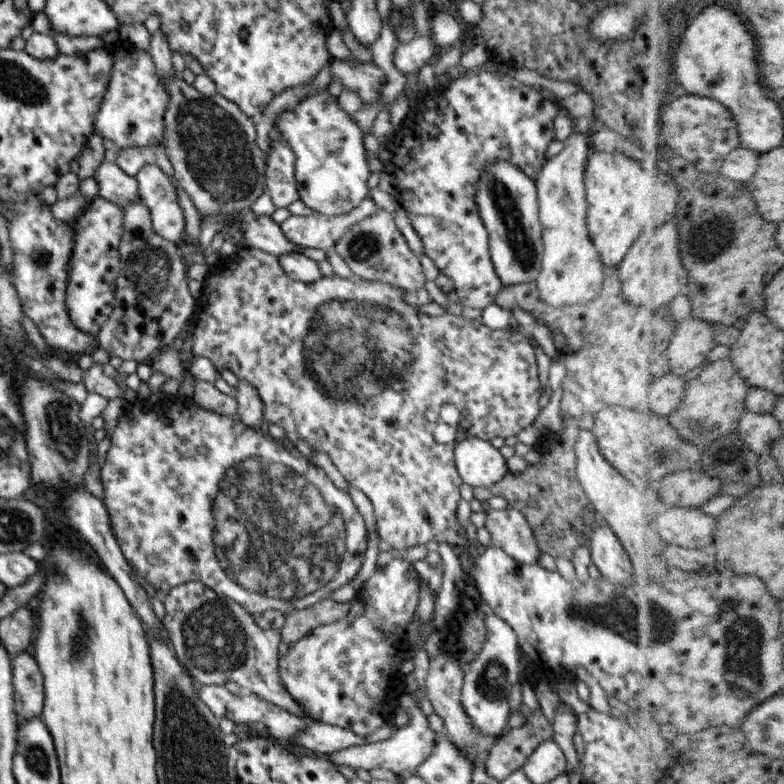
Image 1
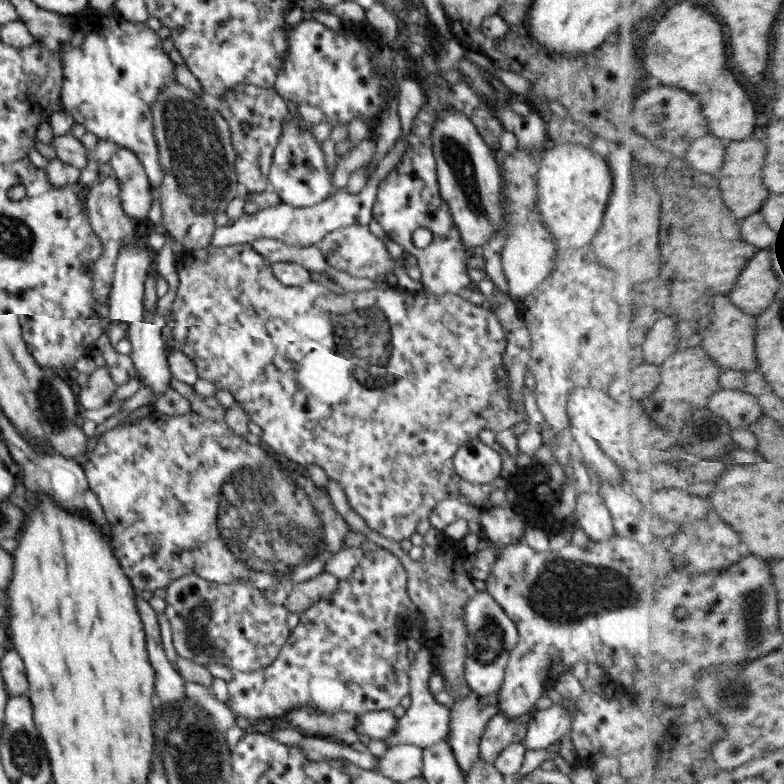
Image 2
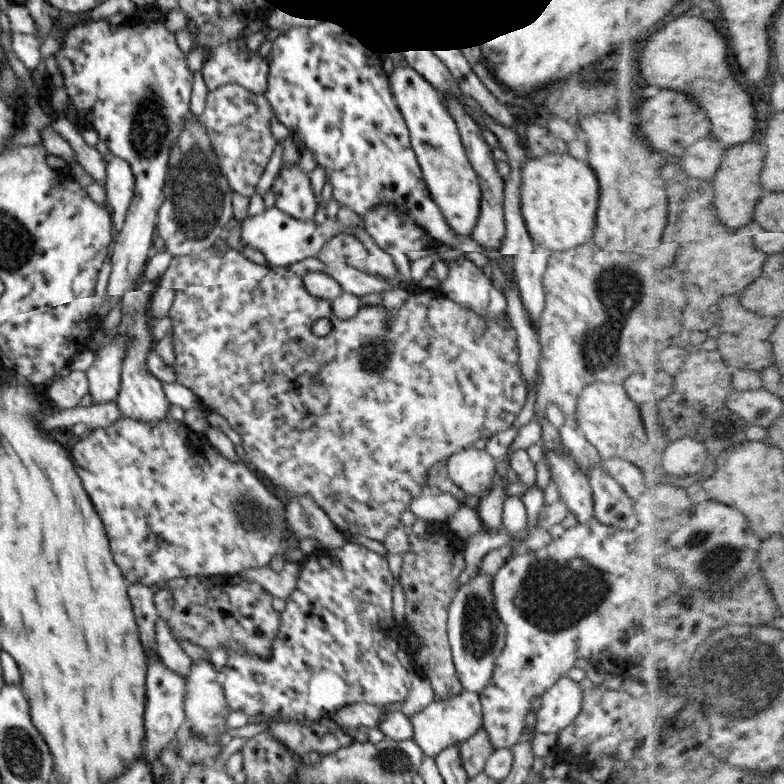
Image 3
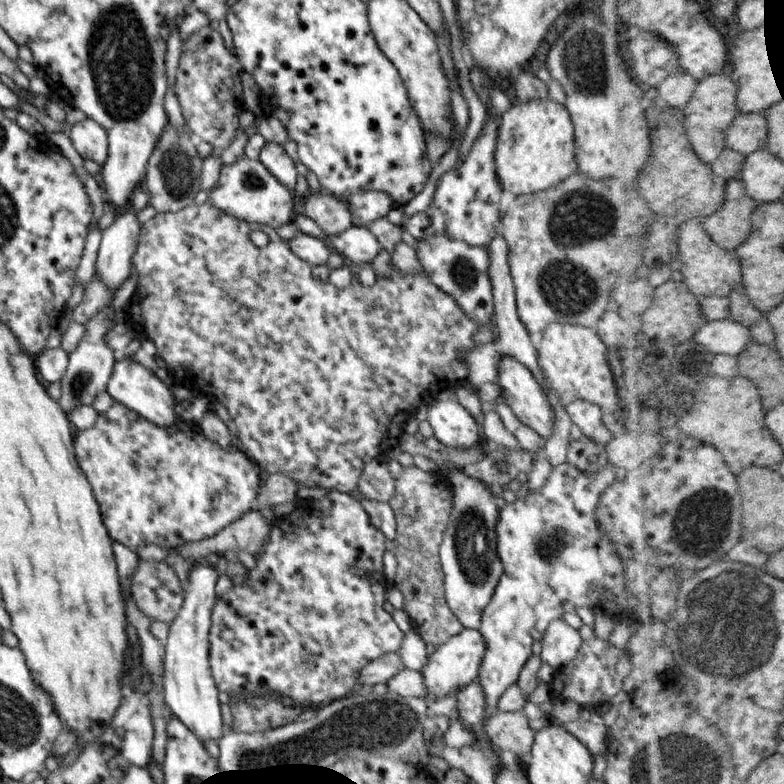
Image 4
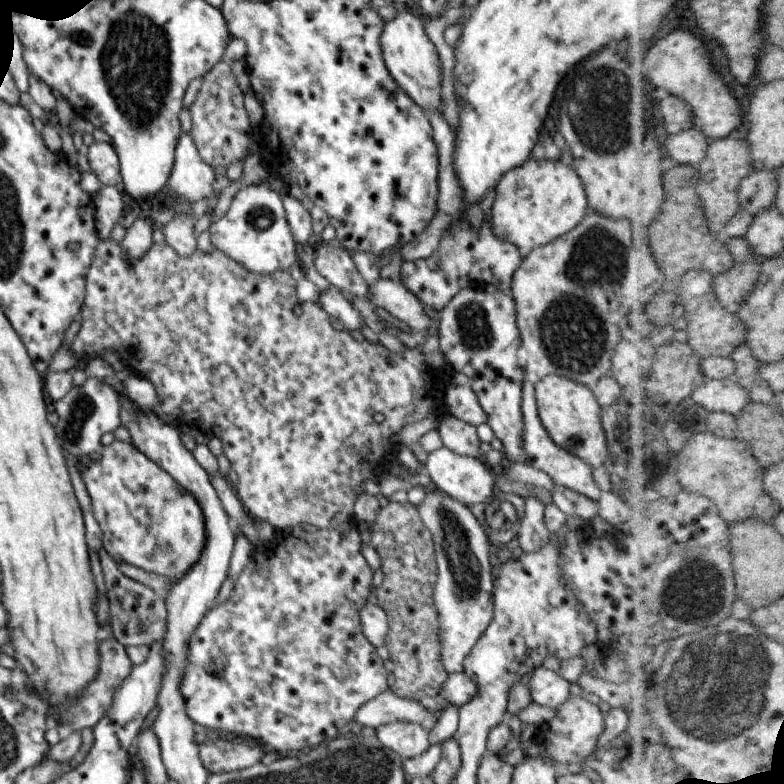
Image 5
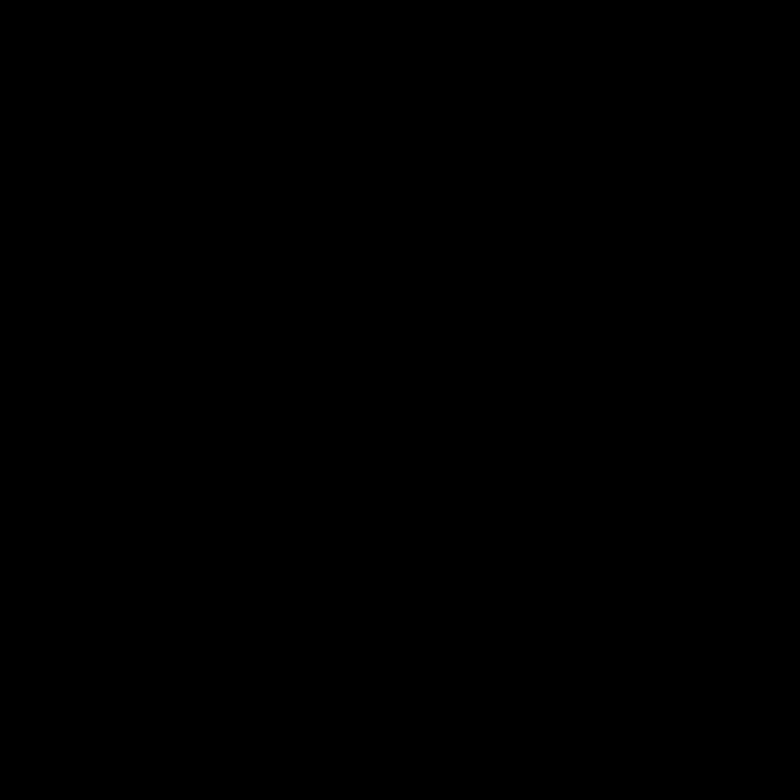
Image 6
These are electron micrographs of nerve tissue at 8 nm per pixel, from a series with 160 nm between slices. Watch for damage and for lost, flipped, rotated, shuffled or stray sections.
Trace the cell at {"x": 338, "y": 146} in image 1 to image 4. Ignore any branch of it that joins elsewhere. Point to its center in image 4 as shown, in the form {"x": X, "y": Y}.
{"x": 273, "y": 155}

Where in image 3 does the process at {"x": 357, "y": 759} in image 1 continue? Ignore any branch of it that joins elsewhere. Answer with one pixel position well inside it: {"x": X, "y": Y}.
{"x": 452, "y": 722}

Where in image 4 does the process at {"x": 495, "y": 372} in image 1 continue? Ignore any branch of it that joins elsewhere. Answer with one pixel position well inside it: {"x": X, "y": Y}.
{"x": 306, "y": 371}

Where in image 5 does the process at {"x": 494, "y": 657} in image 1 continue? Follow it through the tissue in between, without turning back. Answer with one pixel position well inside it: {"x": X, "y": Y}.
{"x": 463, "y": 597}

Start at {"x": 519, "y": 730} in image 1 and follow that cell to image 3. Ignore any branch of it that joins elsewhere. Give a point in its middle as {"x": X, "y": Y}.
{"x": 474, "y": 752}

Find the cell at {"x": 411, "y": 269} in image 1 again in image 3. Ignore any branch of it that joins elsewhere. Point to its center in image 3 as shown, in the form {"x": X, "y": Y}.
{"x": 347, "y": 254}

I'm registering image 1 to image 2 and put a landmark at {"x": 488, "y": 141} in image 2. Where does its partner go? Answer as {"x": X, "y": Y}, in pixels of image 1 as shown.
{"x": 517, "y": 159}

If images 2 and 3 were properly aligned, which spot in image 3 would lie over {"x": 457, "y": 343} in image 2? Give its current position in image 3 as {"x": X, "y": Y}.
{"x": 486, "y": 342}

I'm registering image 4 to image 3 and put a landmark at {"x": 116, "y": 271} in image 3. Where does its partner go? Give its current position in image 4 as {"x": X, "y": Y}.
{"x": 112, "y": 235}

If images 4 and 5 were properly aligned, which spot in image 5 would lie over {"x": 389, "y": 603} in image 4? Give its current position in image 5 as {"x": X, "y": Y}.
{"x": 382, "y": 646}

